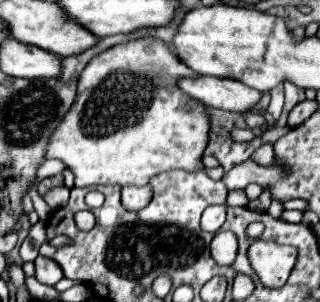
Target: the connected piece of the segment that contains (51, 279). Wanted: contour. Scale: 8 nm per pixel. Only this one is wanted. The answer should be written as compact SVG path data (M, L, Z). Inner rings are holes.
M37 256L37 260L35 260L35 278L41 284L55 286L63 278L63 270L53 260L47 260L43 256Z

